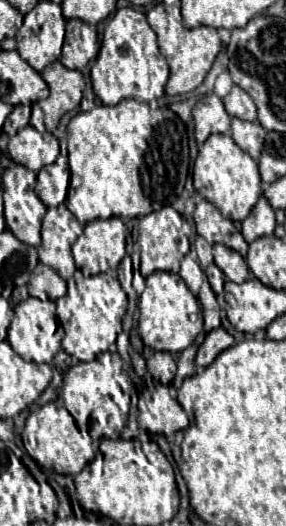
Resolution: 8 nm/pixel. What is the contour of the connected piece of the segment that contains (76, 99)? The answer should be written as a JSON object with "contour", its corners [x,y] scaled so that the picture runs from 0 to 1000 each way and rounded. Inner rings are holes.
{"contour":[[[206,116],[157,127],[157,135],[143,135],[143,146],[171,162],[178,181],[112,200],[101,236],[150,253],[185,249],[234,211],[276,203],[297,154],[276,135],[248,135]]]}

